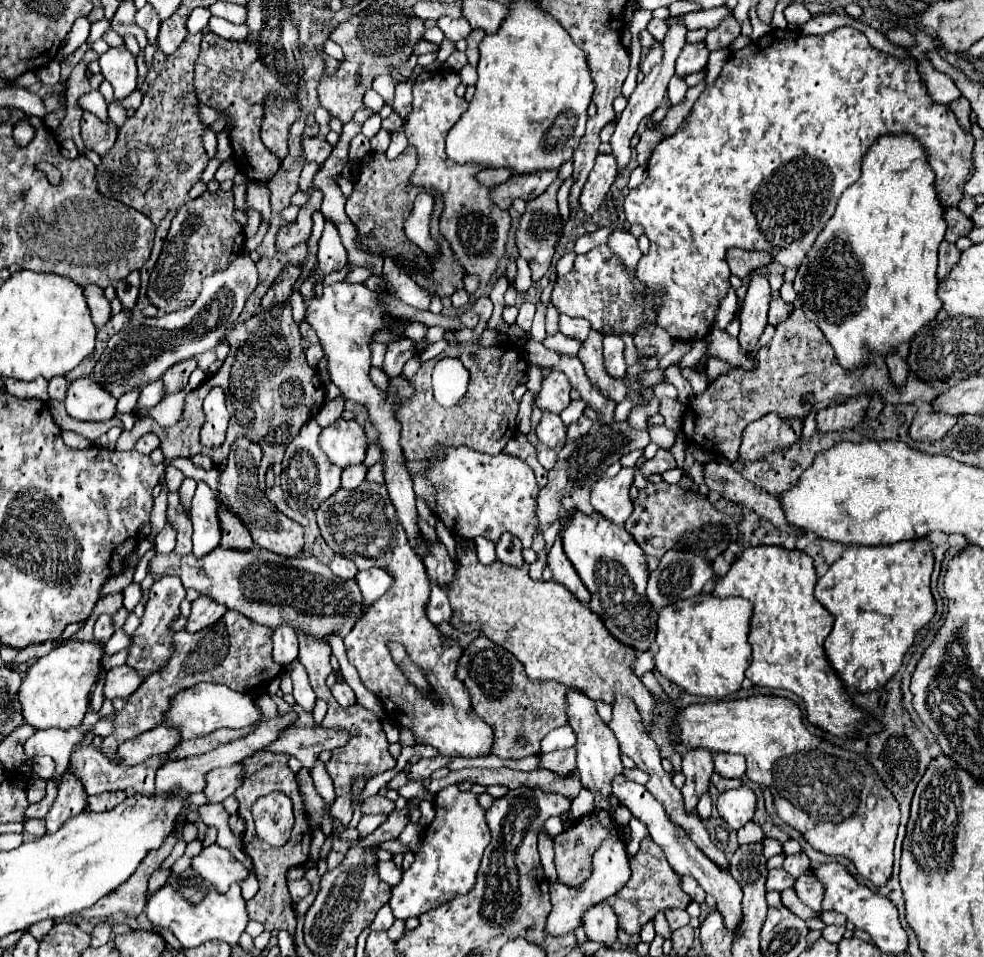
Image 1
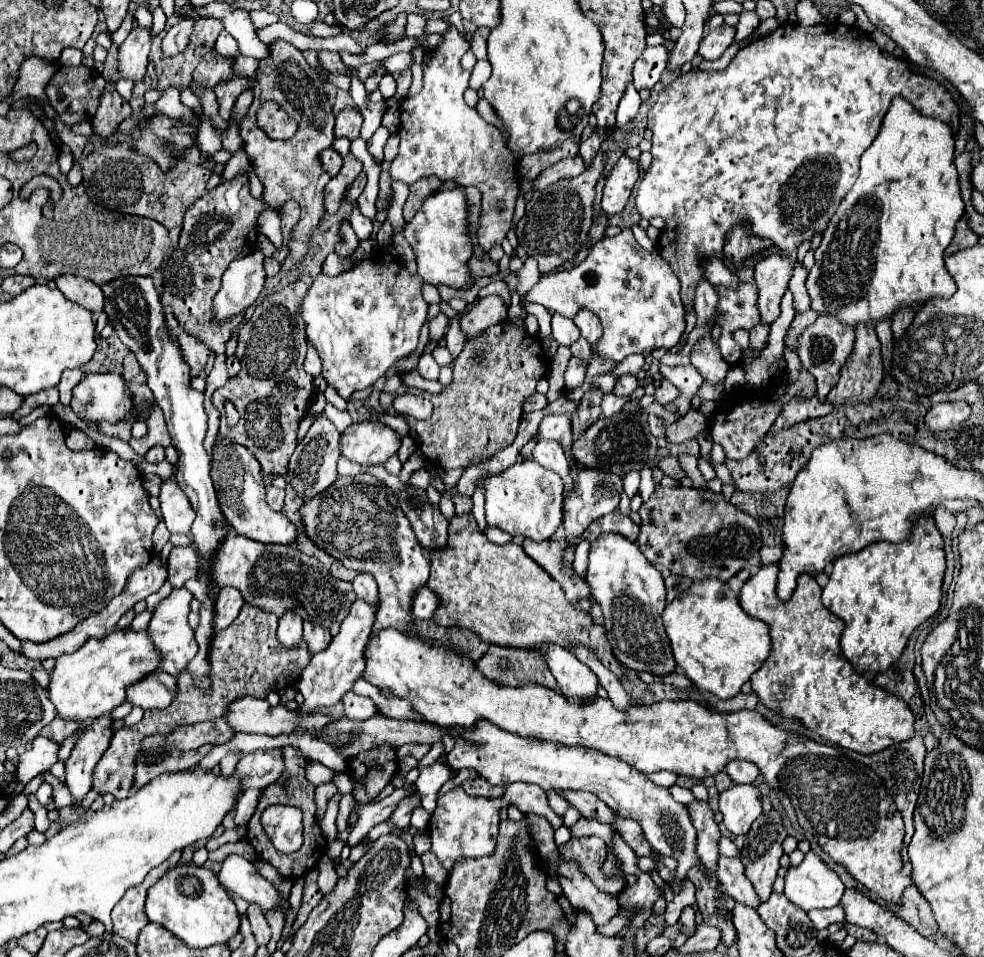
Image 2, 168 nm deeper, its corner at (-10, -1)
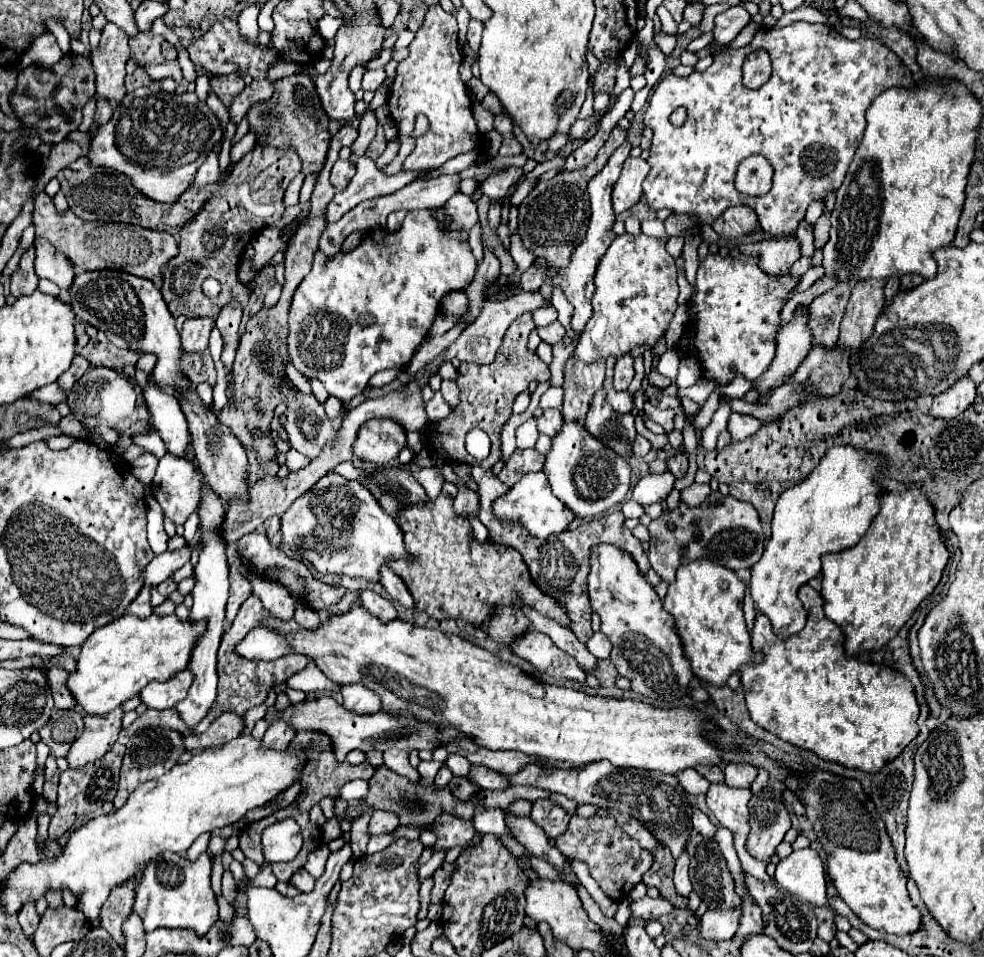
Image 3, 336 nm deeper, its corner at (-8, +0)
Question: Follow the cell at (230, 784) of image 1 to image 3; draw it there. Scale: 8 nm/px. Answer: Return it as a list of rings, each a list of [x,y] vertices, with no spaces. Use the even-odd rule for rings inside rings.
[[[274,722],[268,726],[264,738],[262,738],[262,748],[266,750],[286,750],[290,740],[294,738],[292,728],[286,722]]]

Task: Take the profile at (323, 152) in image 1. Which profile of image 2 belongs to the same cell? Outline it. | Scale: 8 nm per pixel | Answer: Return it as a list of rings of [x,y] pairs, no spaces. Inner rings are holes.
[[[330,147],[328,151],[322,153],[322,167],[330,173],[330,175],[338,175],[340,167],[342,167],[342,157]]]

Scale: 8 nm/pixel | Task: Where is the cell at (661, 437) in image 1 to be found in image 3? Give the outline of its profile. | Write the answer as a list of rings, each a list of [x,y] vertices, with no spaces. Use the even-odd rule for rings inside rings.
[[[692,484],[688,488],[682,490],[682,500],[688,504],[688,506],[698,506],[702,500],[706,500],[710,494],[710,484]]]

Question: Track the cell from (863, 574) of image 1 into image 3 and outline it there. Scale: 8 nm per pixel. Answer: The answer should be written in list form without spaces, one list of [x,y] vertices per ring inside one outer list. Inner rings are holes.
[[[910,486],[906,492],[884,494],[880,512],[874,518],[870,530],[862,536],[862,540],[850,550],[822,556],[820,594],[824,598],[824,612],[832,622],[842,628],[846,636],[846,654],[852,658],[860,658],[864,652],[880,650],[884,644],[896,638],[896,634],[910,620],[918,604],[934,592],[936,584],[942,578],[942,570],[948,562],[948,556],[950,552],[942,542],[940,528],[934,518],[934,508],[918,488]]]

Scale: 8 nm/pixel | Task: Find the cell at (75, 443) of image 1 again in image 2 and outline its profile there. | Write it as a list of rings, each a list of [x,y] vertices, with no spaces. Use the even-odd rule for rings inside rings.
[[[72,429],[72,431],[66,435],[66,445],[68,445],[72,451],[84,451],[84,449],[96,447],[96,443],[94,443],[88,435],[84,435],[84,433],[76,431],[76,429]]]

